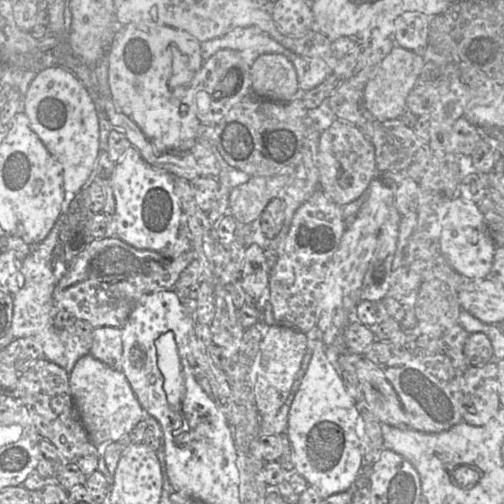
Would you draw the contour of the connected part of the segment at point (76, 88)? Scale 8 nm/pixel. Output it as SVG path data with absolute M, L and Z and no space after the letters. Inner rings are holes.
M59 66L39 71L23 98L24 113L34 126L35 134L62 167L63 189L78 193L90 177L99 153L99 120L96 104L85 85L71 72Z

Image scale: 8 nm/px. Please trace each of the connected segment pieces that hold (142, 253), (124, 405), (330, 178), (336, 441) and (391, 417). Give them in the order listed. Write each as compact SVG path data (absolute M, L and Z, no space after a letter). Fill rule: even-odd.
M185 235L178 236L172 251L162 252L137 249L116 236L93 239L68 272L57 281L54 303L57 309L67 310L76 319L85 320L94 328L110 326L122 329L134 307L145 296L156 291L173 290L179 276L194 258L191 241Z
M91 354L78 359L69 374L70 392L80 420L96 447L117 442L143 419L143 409L122 371L117 371Z
M339 119L320 133L318 168L319 188L341 207L366 194L370 181L378 175L372 142L356 125Z
M316 326L306 333L306 336L307 348L312 352L312 357L290 406L285 434L291 445L294 471L300 474L309 486L313 486L322 499L325 499L330 495L354 489L355 476L363 455L361 417L356 409L355 400L348 394L342 379L327 358L322 332Z
M364 357L356 358L356 375L363 399L382 423L409 428L398 396L383 372Z

